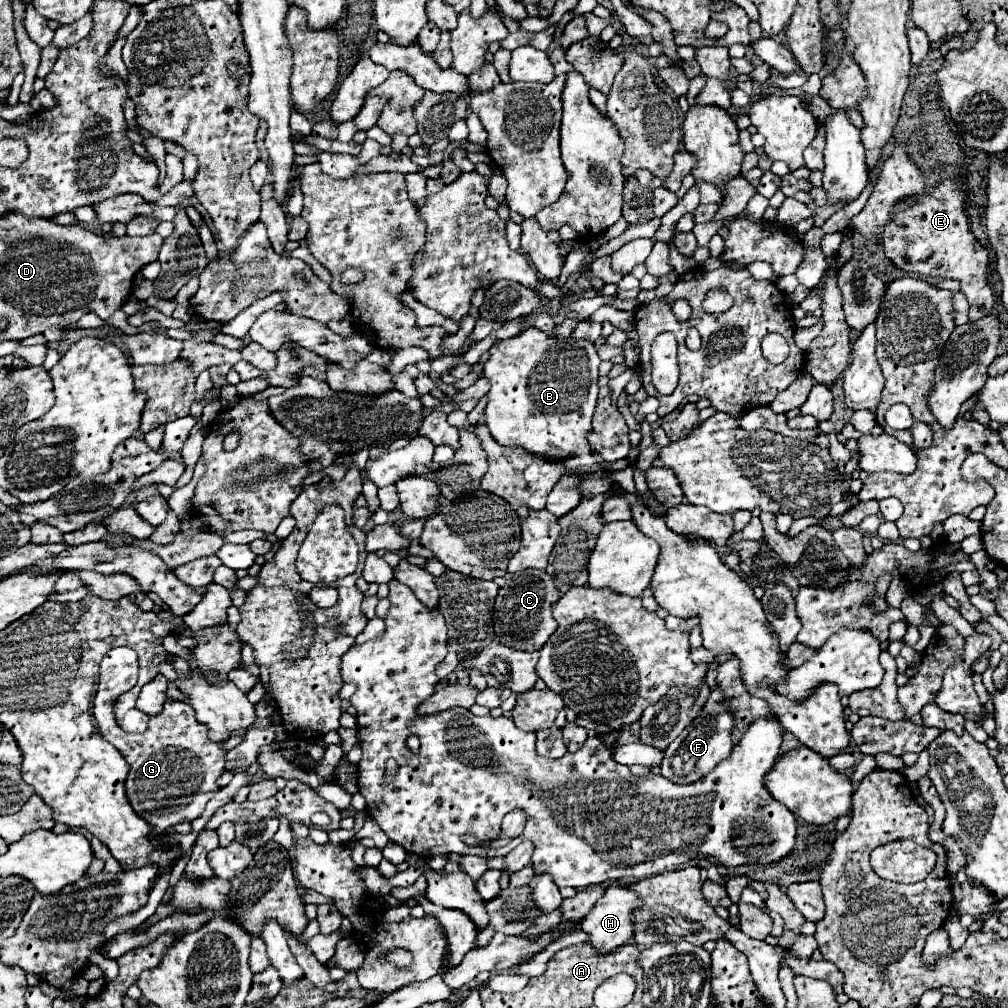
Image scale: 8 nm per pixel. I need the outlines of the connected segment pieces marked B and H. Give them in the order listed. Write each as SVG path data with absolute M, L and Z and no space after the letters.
M527 328L513 338L497 340L489 348L489 360L483 366L483 376L491 384L483 412L491 436L501 444L521 446L531 454L547 458L575 458L575 461L580 458L575 474L597 474L595 478L581 480L583 496L613 490L609 472L591 458L587 442L599 392L599 364L601 358L595 344L547 336L537 328Z
M611 884L603 898L593 906L593 910L583 918L581 922L581 930L585 930L589 934L589 944L593 948L597 948L597 952L611 952L617 946L623 946L631 940L633 936L633 914L635 910L641 906L641 898L635 894L635 890L631 890L625 884Z

